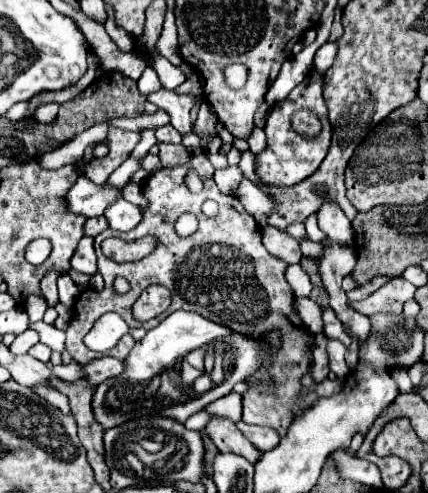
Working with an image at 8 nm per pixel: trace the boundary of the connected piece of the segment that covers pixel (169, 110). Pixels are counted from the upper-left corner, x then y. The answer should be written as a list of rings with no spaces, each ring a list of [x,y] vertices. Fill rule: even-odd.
[[[158,90],[148,96],[148,102],[156,104],[170,116],[170,124],[180,132],[188,134],[192,132],[192,118],[190,118],[190,108],[196,102],[196,96],[182,96],[170,90]]]

